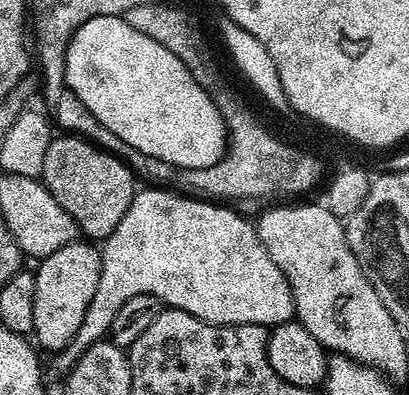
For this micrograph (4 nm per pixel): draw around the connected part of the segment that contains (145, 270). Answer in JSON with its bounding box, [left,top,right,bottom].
[54,188,295,372]

